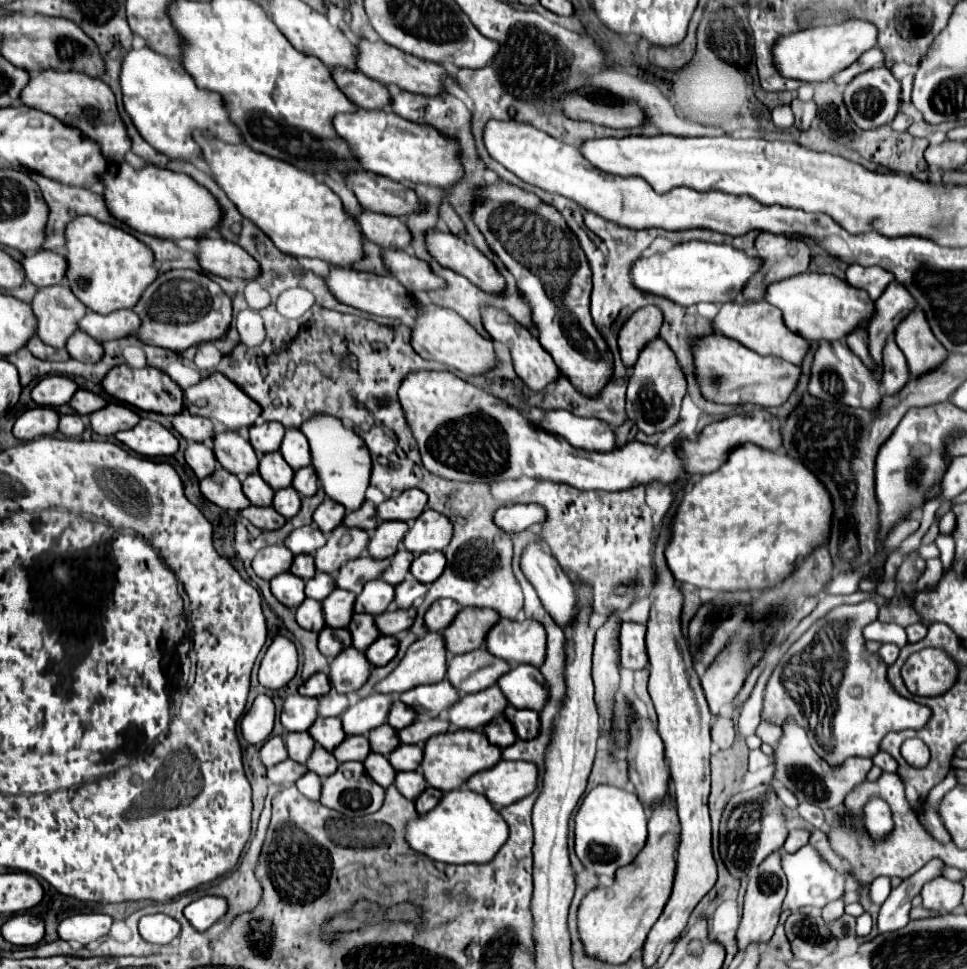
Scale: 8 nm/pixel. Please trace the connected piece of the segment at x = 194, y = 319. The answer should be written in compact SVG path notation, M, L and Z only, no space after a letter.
M169 270L143 292L141 300L133 308L141 316L141 328L137 336L145 344L183 352L193 344L211 342L229 330L231 324L231 298L215 284L207 274L197 270Z

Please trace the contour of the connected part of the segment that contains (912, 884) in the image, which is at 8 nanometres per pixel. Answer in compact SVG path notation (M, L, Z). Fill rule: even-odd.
M931 860L929 864L925 864L919 872L915 872L913 876L909 876L907 880L903 880L897 888L891 890L889 898L883 902L881 910L879 910L879 918L877 918L877 928L879 932L887 932L887 930L899 930L903 928L911 918L909 918L909 910L911 910L911 900L921 892L923 884L927 880L935 880L939 876L943 876L943 860Z

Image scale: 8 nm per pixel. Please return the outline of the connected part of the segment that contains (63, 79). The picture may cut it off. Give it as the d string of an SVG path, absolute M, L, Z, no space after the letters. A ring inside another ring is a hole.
M43 70L33 74L29 84L21 92L21 102L53 114L67 126L79 128L87 138L93 138L101 144L103 156L109 162L123 162L125 154L131 150L131 138L127 128L117 112L117 102L109 86L103 80L89 78L81 72L57 72L57 70Z

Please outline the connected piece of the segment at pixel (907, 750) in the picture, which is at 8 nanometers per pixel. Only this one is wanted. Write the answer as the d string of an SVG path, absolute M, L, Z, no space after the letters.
M917 738L907 740L901 746L901 756L915 768L925 768L925 764L929 762L929 748L925 748L925 744Z

